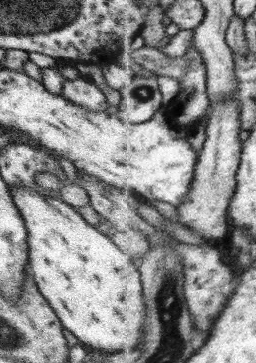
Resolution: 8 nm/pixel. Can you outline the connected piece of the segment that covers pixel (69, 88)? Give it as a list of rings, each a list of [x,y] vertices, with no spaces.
[[[83,77],[73,80],[65,79],[62,83],[62,98],[90,112],[111,111],[105,95],[102,90],[98,90],[98,87]]]

